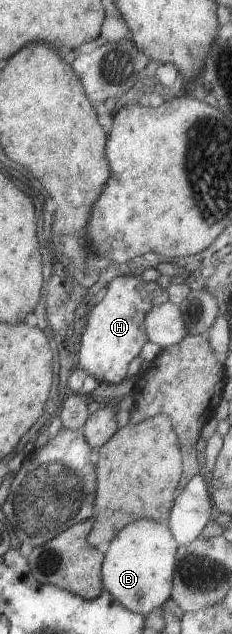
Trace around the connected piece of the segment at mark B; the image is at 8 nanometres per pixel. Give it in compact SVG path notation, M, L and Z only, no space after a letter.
M149 518L135 520L123 526L108 543L102 563L102 587L123 607L138 614L156 611L170 597L178 543L167 523Z

